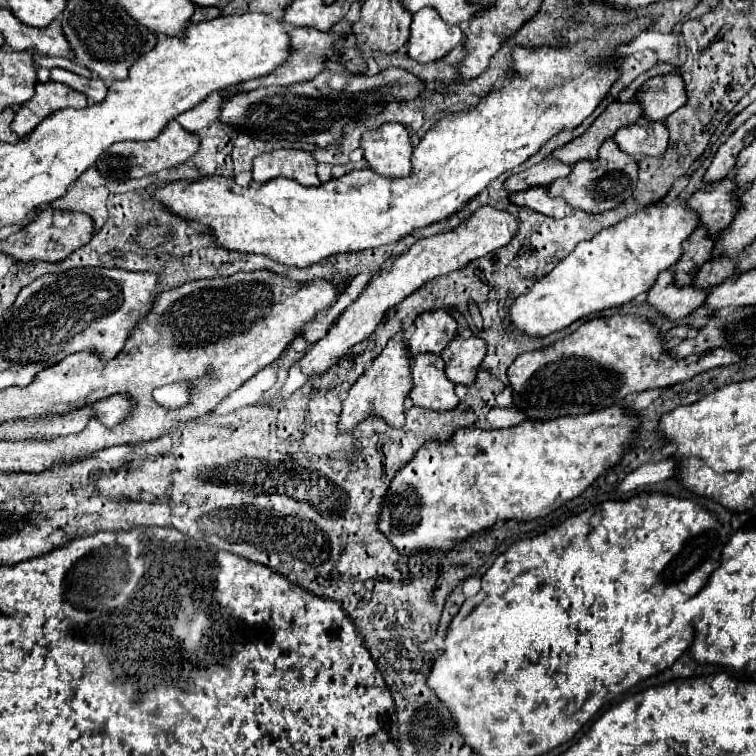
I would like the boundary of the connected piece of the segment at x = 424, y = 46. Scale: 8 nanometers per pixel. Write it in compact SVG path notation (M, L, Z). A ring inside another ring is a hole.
M424 7L414 13L406 51L412 59L428 63L434 59L442 59L462 41L464 33L458 25L444 23L444 19L434 7Z

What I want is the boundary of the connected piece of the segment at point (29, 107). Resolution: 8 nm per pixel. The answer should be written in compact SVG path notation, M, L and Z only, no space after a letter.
M54 81L38 83L34 97L16 111L16 117L12 121L12 131L24 137L48 115L66 107L84 109L88 107L88 99L86 95L82 95L80 91L74 91L64 83L54 83Z

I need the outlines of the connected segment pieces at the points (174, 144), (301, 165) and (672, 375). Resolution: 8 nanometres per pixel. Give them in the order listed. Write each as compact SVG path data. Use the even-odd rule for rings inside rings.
M178 121L168 123L168 127L158 135L158 139L152 141L144 141L144 143L136 143L136 141L124 141L124 143L116 143L112 145L108 151L104 151L104 155L100 155L100 159L96 161L98 171L102 173L102 177L110 179L110 181L128 181L128 179L140 179L144 175L152 175L158 173L160 169L168 169L168 167L176 167L184 161L188 161L200 147L200 141L194 133L186 131Z
M278 149L258 155L254 159L252 175L258 185L274 177L288 177L306 187L320 185L320 179L316 175L316 161L310 151L302 149Z
M612 315L612 317L598 317L592 321L586 321L574 333L556 341L554 345L520 355L510 365L508 379L512 387L514 407L518 411L522 411L528 419L556 419L566 415L594 413L604 407L620 403L630 393L666 389L680 381L688 381L698 373L710 371L714 367L724 367L736 361L738 361L738 355L726 349L712 349L702 355L692 355L686 359L670 357L662 347L658 331L652 325L648 325L644 319L632 317L632 315Z

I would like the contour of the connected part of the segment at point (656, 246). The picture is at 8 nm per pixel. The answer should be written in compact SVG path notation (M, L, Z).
M674 199L668 205L662 201L650 203L614 227L600 231L590 241L580 241L576 249L546 277L538 279L528 293L516 297L510 305L512 325L530 337L548 337L582 317L630 303L636 295L652 287L660 271L670 269L680 259L682 241L696 227L696 213L688 211L684 201Z

